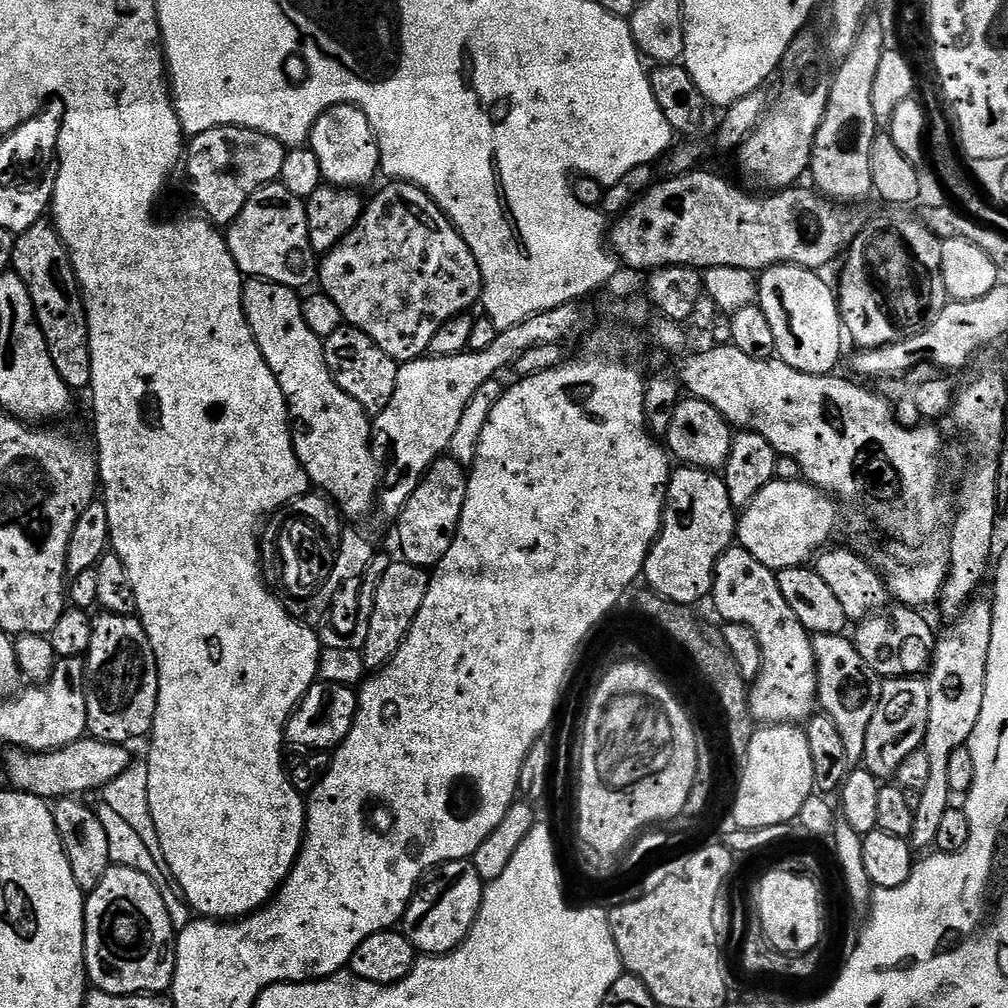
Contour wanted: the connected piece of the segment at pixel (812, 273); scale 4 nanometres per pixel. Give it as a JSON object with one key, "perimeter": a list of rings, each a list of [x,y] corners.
{"perimeter":[[[779,264],[777,268],[767,268],[759,277],[758,283],[760,286],[760,295],[758,303],[762,314],[766,314],[766,319],[769,320],[770,326],[774,329],[774,342],[776,343],[776,356],[787,362],[787,364],[794,370],[802,370],[806,374],[818,374],[819,376],[826,376],[837,371],[836,363],[840,360],[840,336],[842,340],[842,321],[840,319],[840,305],[838,303],[837,293],[823,280],[819,271],[810,268],[799,268],[793,264]]]}

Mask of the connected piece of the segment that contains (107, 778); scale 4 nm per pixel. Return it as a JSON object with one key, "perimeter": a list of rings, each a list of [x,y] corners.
{"perimeter":[[[85,738],[75,740],[70,746],[53,752],[29,752],[23,748],[12,748],[4,756],[4,768],[13,789],[29,792],[41,800],[55,802],[61,798],[76,798],[80,792],[103,790],[114,778],[118,778],[134,762],[134,756],[122,744],[111,744],[105,740]]]}

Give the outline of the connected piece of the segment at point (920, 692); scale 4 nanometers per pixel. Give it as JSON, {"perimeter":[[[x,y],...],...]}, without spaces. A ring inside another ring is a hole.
{"perimeter":[[[888,678],[884,680],[882,698],[870,730],[866,730],[866,750],[863,767],[874,774],[877,780],[888,782],[895,777],[910,754],[921,751],[926,726],[930,718],[930,694],[927,683],[920,678]]]}

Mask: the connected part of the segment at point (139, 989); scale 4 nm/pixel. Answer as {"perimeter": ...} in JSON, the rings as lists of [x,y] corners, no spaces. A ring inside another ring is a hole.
{"perimeter":[[[113,866],[106,870],[106,878],[98,882],[94,891],[87,893],[84,901],[84,966],[88,970],[88,979],[101,992],[118,994],[119,996],[143,996],[145,994],[164,994],[172,987],[174,966],[176,965],[176,933],[177,925],[172,915],[166,910],[166,902],[162,902],[162,894],[158,894],[158,886],[146,878],[146,874],[138,874],[138,870]]]}

